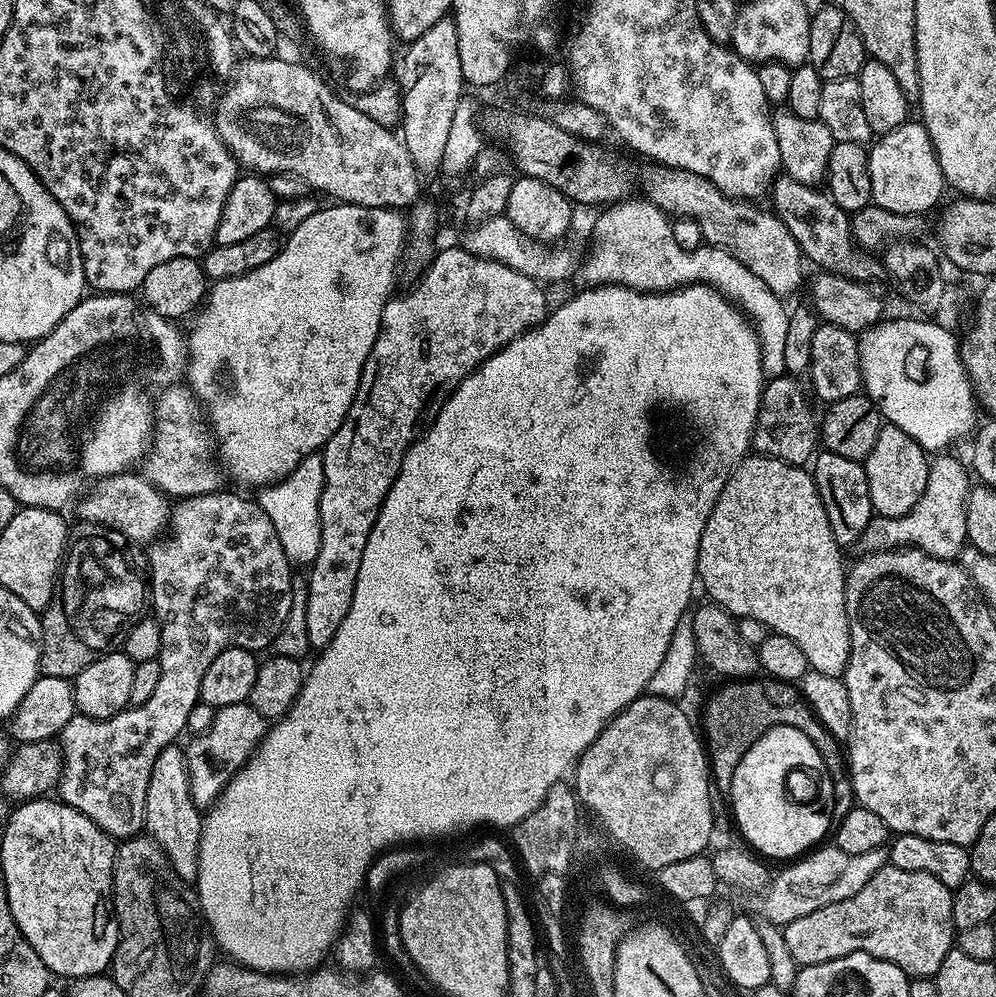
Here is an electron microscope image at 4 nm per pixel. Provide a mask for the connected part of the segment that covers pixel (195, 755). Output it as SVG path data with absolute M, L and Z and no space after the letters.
M247 702L216 709L216 717L210 730L202 736L195 737L191 741L193 744L187 745L186 748L190 792L197 808L211 809L220 800L227 785L251 759L269 727L269 721Z

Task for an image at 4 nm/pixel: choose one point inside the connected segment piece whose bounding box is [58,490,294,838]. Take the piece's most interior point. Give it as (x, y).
(222, 580)

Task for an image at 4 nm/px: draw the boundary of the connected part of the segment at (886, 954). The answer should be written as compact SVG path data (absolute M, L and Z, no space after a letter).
M885 863L854 898L830 902L830 906L785 925L784 944L800 966L865 952L898 966L910 978L932 978L942 966L942 958L954 947L952 894L953 889L942 886L930 874L898 870Z

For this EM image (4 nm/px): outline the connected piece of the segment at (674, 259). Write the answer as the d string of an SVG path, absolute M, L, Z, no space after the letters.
M647 198L641 200L625 199L620 203L608 206L596 220L596 242L588 261L583 261L582 276L584 272L584 284L588 286L599 286L602 284L621 284L623 288L637 288L640 292L670 292L677 288L683 288L686 284L708 284L717 288L728 300L742 309L754 325L762 349L764 369L769 377L785 375L785 341L789 317L789 309L784 308L785 301L758 278L751 270L746 270L734 254L730 254L725 248L714 248L701 246L694 250L686 250L678 246L674 238L672 220L660 209L657 204Z

